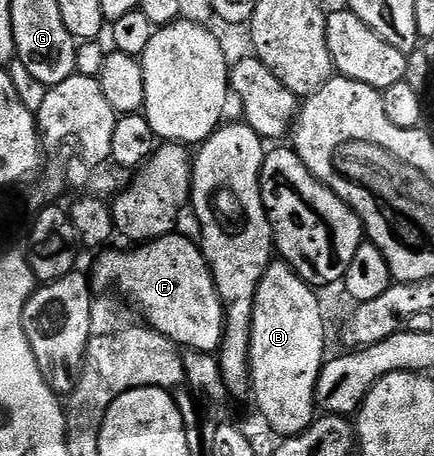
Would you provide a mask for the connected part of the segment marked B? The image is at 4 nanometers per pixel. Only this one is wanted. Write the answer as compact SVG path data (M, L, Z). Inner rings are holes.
M272 262L257 287L253 302L252 337L249 340L248 371L250 396L256 399L255 411L261 412L277 437L287 438L306 431L317 415L316 383L326 359L324 327L317 289L304 281L289 264Z

